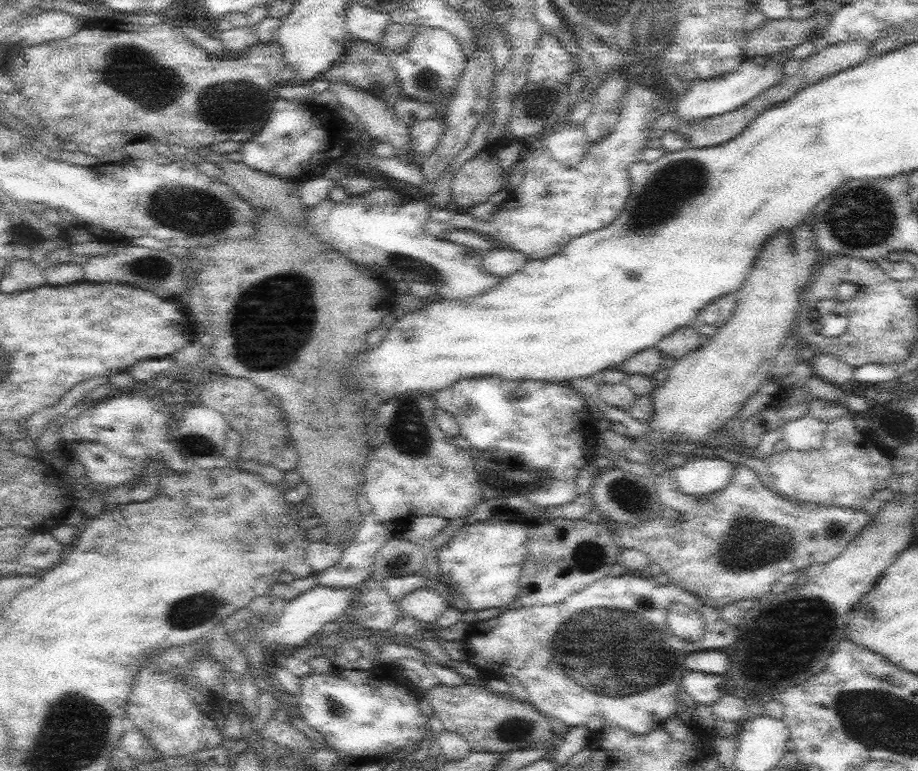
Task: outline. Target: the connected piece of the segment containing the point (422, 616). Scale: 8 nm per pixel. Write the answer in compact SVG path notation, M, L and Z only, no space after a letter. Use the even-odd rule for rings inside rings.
M426 587L404 596L397 605L402 616L414 617L417 621L428 623L434 623L449 608L442 594Z

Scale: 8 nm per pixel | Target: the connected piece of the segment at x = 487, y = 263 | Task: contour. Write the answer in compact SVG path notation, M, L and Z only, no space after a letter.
M499 246L483 253L483 265L487 273L494 273L502 278L518 272L529 258L520 251Z

